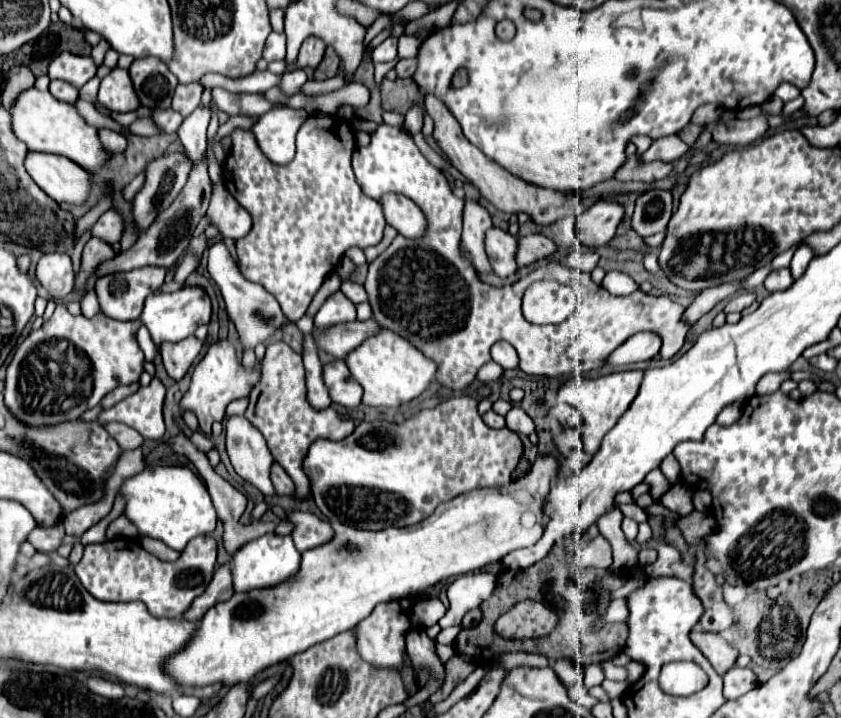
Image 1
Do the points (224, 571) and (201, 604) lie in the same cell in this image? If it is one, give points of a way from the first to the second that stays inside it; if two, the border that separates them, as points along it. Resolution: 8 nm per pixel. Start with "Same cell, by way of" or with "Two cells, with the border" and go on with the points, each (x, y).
Same cell, by way of (216, 590)

